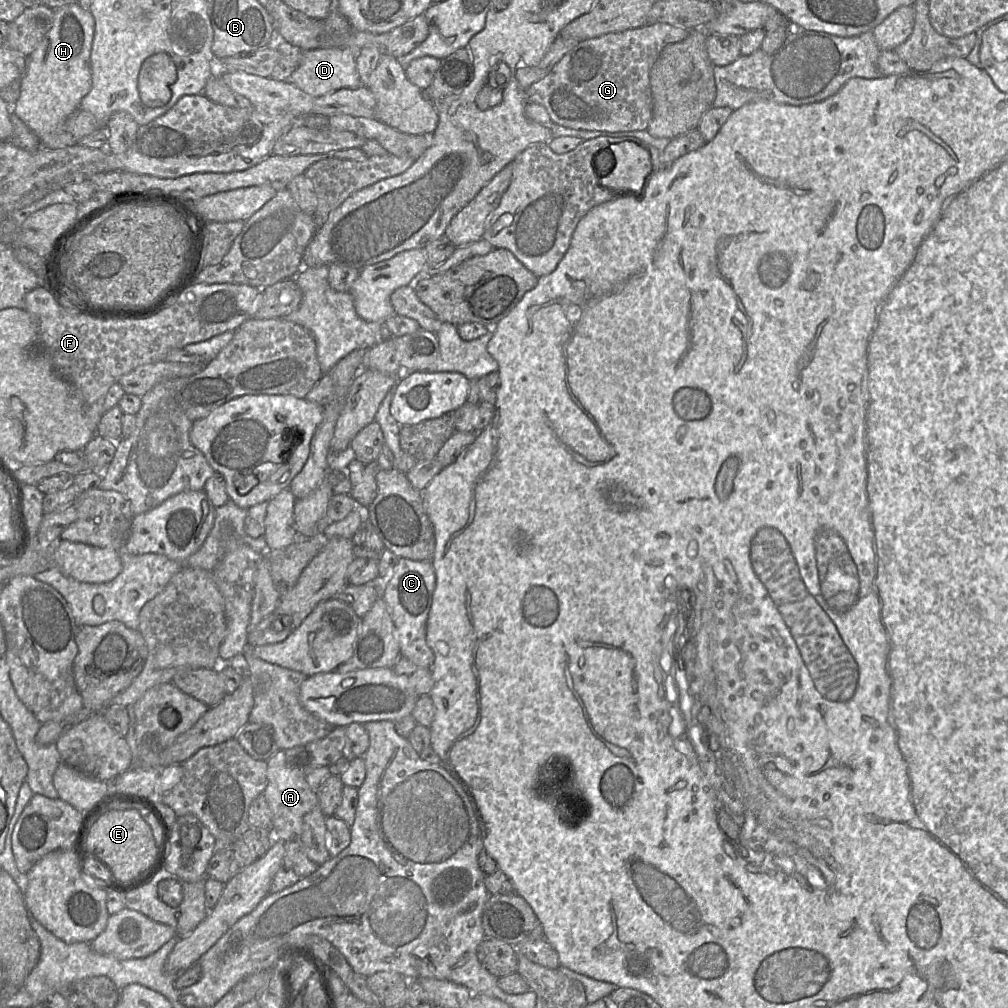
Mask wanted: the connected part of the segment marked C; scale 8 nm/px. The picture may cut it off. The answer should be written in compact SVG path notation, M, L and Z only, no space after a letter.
M399 558L385 582L381 582L380 597L385 601L393 620L401 656L419 667L431 669L434 653L426 642L426 626L436 586L435 571L430 561Z

